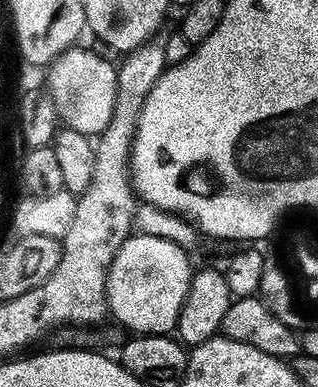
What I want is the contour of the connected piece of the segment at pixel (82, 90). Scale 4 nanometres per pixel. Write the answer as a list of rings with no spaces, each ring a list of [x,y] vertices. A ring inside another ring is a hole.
[[[73,46],[60,53],[48,65],[45,91],[49,93],[57,108],[57,119],[65,127],[78,131],[89,138],[97,137],[108,126],[112,110],[116,106],[117,67],[102,56],[89,52],[81,46]]]

